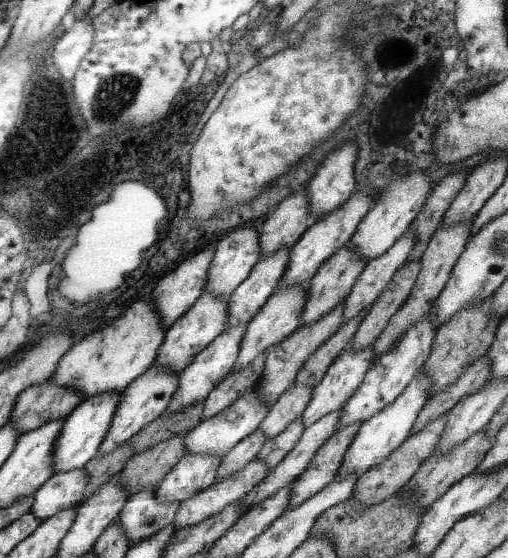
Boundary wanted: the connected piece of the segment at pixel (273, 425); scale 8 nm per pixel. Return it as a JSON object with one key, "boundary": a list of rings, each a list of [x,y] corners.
{"boundary":[[[295,383],[279,396],[278,403],[270,406],[267,416],[259,423],[258,430],[267,439],[281,434],[295,419],[300,418],[313,396],[313,387]]]}

